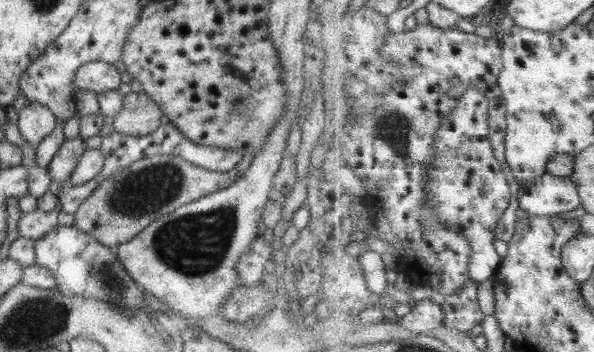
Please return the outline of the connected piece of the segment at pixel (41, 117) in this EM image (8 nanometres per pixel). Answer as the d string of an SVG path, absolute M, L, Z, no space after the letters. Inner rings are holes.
M29 102L17 112L16 126L21 137L35 147L45 134L48 134L54 126L55 117L43 105Z

